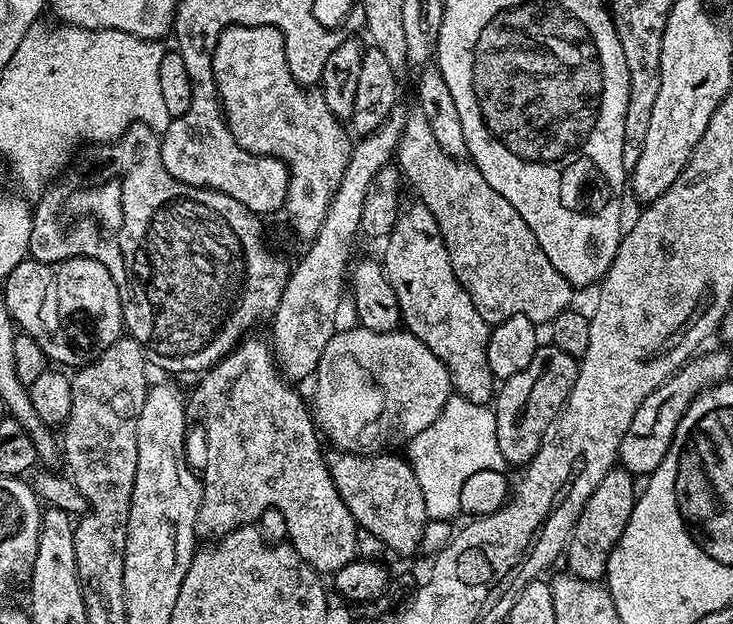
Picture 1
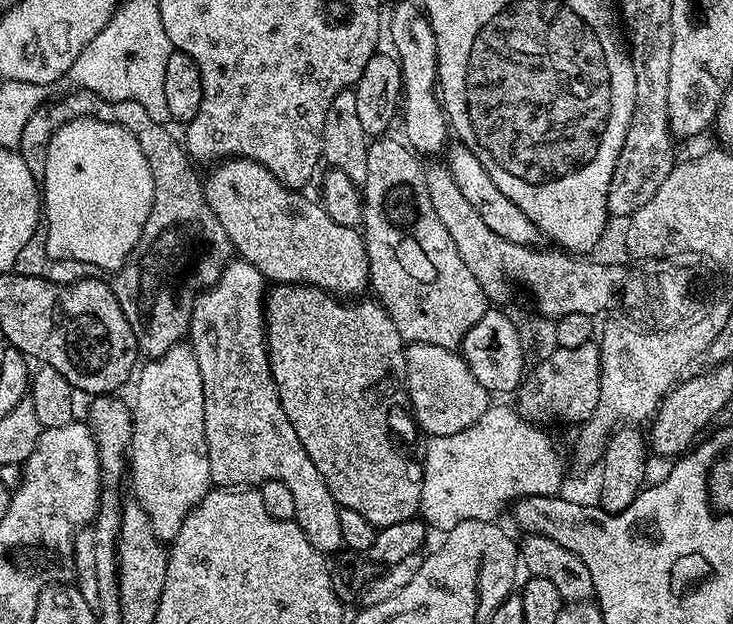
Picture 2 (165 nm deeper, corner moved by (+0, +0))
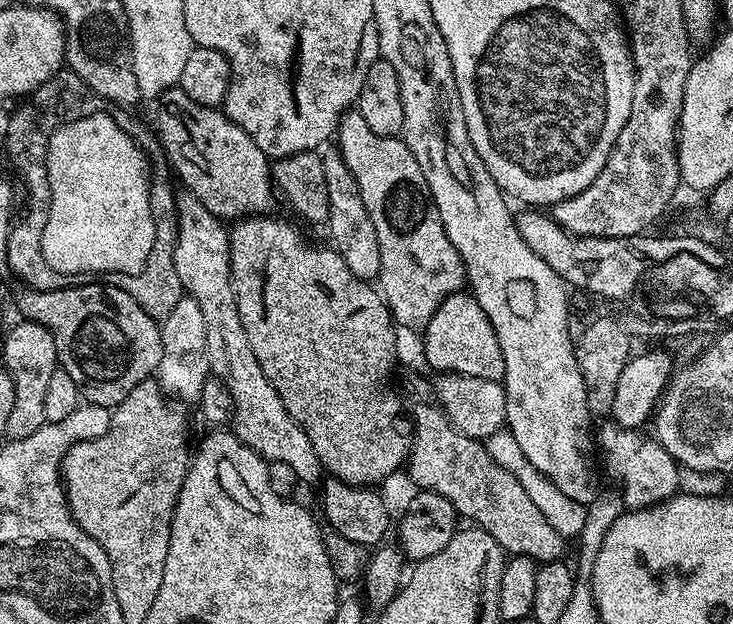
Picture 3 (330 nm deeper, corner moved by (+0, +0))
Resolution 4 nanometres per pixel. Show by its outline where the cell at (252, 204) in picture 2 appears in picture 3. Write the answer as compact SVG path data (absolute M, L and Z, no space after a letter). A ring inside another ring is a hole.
M179 86L167 88L161 96L155 97L156 124L154 131L159 139L159 144L164 148L168 157L171 171L184 183L183 187L210 210L219 220L235 222L243 220L245 216L263 216L271 213L272 196L274 197L274 185L272 182L272 164L270 157L234 122L230 122L220 108L207 108L201 104L195 104L191 98Z

